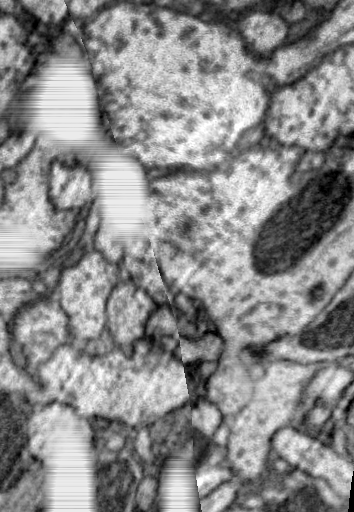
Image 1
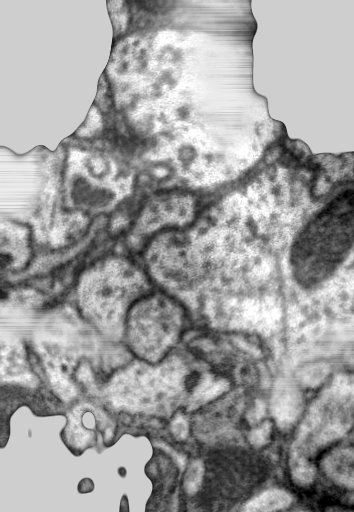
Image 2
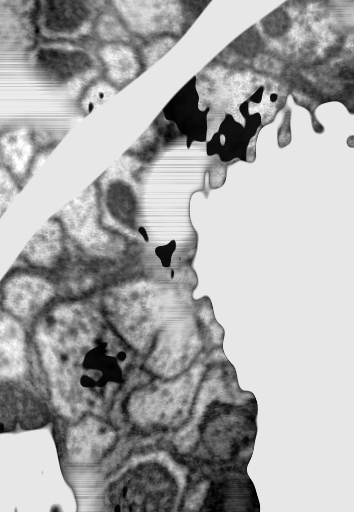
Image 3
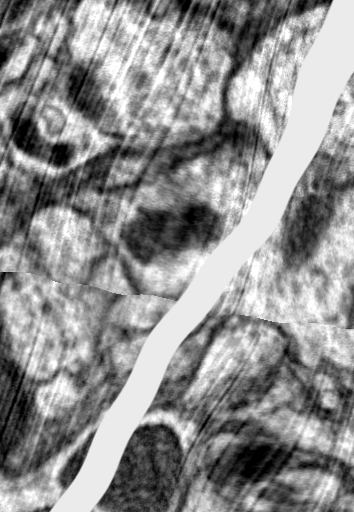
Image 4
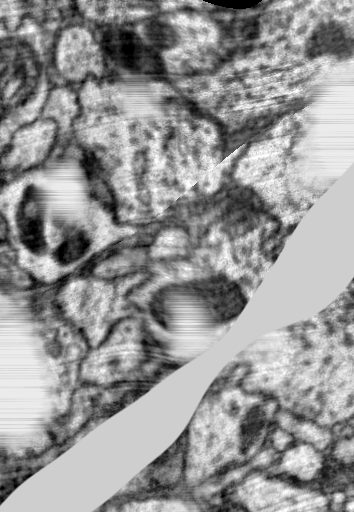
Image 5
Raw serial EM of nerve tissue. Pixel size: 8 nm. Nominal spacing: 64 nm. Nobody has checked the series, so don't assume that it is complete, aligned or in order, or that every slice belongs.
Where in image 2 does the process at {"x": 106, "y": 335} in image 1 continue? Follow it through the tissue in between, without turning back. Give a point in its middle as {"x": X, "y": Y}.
{"x": 113, "y": 356}

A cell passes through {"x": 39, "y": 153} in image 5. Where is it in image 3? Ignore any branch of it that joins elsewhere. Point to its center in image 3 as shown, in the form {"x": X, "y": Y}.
{"x": 59, "y": 70}

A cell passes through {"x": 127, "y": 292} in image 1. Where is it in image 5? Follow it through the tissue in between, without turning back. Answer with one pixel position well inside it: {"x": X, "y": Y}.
{"x": 106, "y": 365}

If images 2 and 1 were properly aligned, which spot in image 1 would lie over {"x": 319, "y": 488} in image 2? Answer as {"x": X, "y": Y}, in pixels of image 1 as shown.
{"x": 264, "y": 465}

